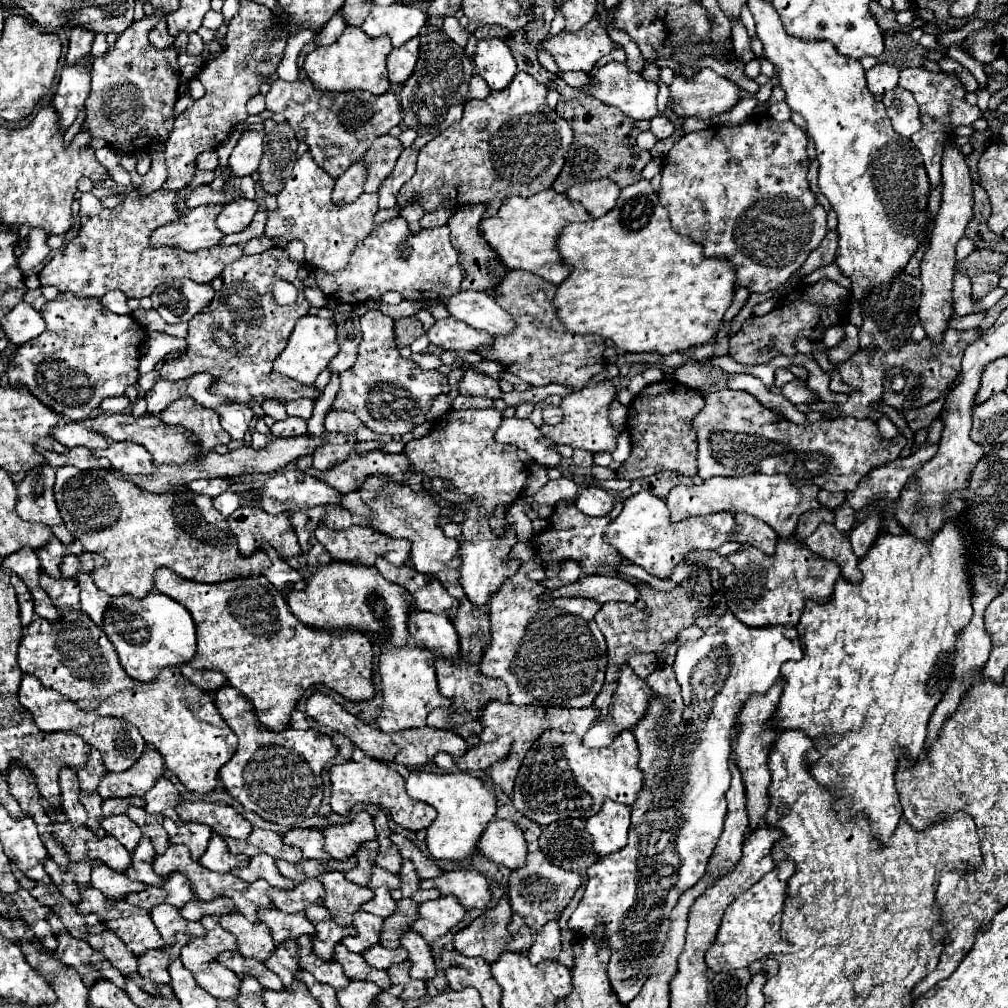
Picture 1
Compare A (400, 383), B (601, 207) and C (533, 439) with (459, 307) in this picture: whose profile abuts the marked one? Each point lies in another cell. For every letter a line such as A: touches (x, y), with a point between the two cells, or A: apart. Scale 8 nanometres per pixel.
A: apart
B: apart
C: apart

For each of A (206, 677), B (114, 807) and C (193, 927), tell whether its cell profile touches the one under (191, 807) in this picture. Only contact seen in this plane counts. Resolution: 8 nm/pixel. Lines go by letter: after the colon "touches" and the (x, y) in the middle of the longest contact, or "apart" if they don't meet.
A: apart
B: apart
C: apart

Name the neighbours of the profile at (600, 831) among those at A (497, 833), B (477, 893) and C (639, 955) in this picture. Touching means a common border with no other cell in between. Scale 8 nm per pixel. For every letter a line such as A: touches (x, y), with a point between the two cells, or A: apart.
A: apart
B: apart
C: touches (627, 836)

